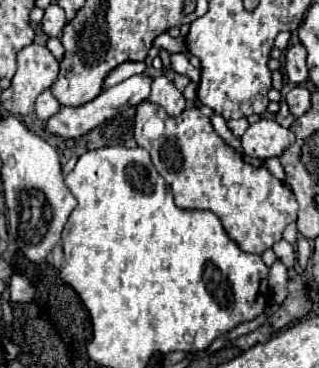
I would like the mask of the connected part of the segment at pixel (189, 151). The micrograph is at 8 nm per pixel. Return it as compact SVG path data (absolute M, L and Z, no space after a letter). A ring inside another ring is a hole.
M142 101L136 107L134 139L140 147L150 151L156 171L166 179L174 191L176 205L182 209L210 209L214 211L228 235L246 253L264 253L282 239L282 231L296 219L298 203L294 193L276 179L266 167L254 167L240 159L236 151L214 131L210 119L198 107L186 109L178 117L168 117L156 103ZM150 117L162 117L166 131L162 137L150 141L142 135L142 127Z

